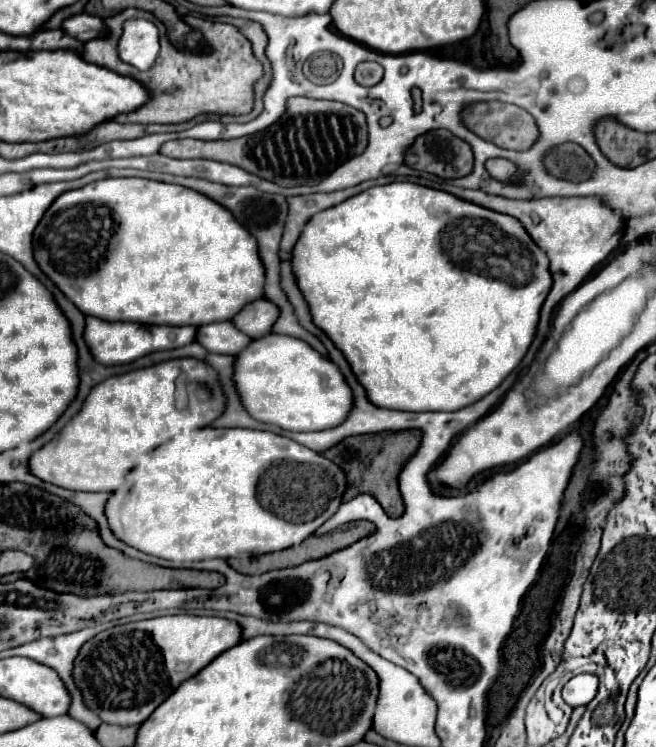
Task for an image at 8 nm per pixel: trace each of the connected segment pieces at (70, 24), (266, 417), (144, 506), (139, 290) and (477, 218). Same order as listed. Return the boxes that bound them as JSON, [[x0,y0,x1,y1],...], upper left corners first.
[[63,13,105,41],[233,333,353,431],[105,427,345,561],[33,179,265,327],[291,181,551,411]]

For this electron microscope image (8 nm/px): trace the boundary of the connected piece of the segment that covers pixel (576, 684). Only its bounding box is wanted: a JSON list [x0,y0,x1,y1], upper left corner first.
[563,673,599,707]

